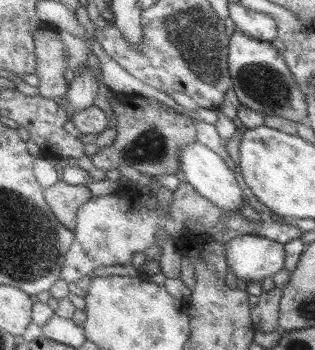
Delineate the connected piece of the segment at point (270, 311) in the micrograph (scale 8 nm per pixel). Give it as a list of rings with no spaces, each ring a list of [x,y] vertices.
[[[275,287],[258,296],[259,301],[251,309],[253,328],[258,332],[278,331],[281,289]]]

